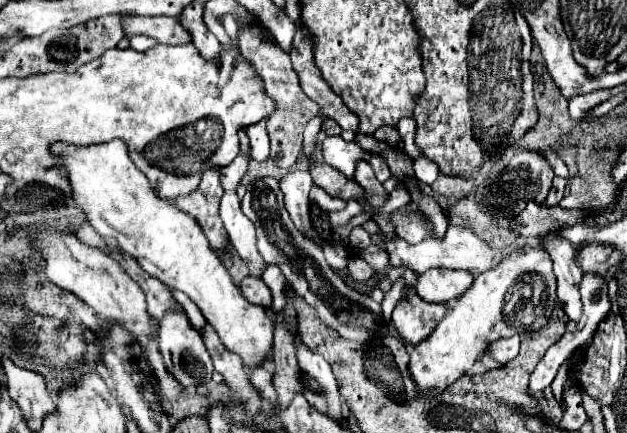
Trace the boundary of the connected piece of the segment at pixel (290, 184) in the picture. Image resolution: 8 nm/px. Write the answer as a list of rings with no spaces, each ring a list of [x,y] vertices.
[[[294,170],[294,172],[288,172],[284,174],[282,178],[278,178],[280,182],[280,192],[284,194],[284,206],[294,222],[294,226],[302,232],[306,232],[308,236],[312,236],[318,244],[320,244],[320,238],[318,234],[312,230],[312,224],[310,224],[310,202],[308,202],[308,192],[312,188],[312,178],[308,172],[300,172],[300,170]]]

